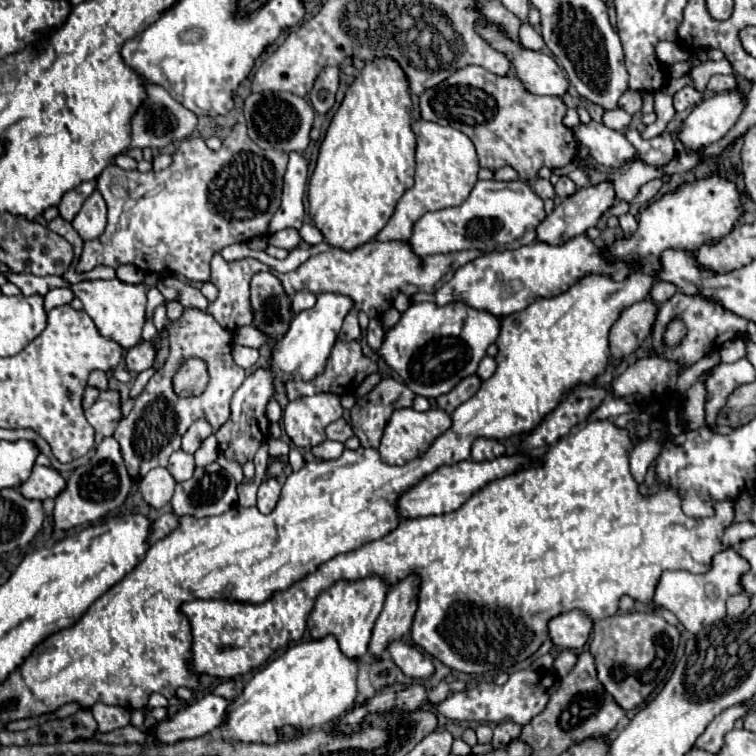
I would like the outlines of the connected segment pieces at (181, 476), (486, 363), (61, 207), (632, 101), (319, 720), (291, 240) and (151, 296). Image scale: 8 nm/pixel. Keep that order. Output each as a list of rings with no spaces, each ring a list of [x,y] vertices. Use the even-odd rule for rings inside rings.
[[[178,450],[174,452],[174,456],[170,456],[170,464],[168,464],[168,470],[170,474],[174,476],[176,482],[184,482],[184,480],[190,480],[192,474],[194,474],[194,454],[188,454],[184,450]]]
[[[484,356],[476,374],[478,374],[478,378],[480,378],[480,380],[488,380],[488,378],[494,374],[494,368],[496,368],[494,358],[492,358],[492,356]]]
[[[92,180],[92,182],[84,182],[84,184],[80,184],[78,188],[66,192],[64,198],[62,198],[60,204],[58,204],[58,212],[60,212],[60,216],[62,216],[64,220],[72,222],[74,216],[78,214],[78,210],[82,208],[84,200],[94,192],[94,188],[96,188],[96,182]]]
[[[626,90],[618,102],[620,102],[618,106],[624,108],[628,114],[640,112],[640,108],[642,108],[642,98],[640,98],[640,92],[636,92],[636,90]]]
[[[328,634],[320,640],[304,640],[304,642],[292,644],[284,654],[280,654],[276,660],[272,660],[266,668],[260,668],[246,684],[242,696],[238,696],[238,700],[232,702],[230,716],[228,716],[226,724],[222,726],[224,740],[276,744],[280,740],[278,730],[282,726],[290,724],[290,726],[296,726],[300,732],[308,732],[312,728],[320,728],[320,726],[336,720],[338,716],[342,716],[342,712],[352,708],[356,702],[358,666],[360,666],[360,660],[344,656],[338,646],[338,640],[332,634]]]
[[[288,228],[288,230],[282,230],[282,232],[274,232],[268,236],[268,244],[272,246],[278,246],[278,248],[284,248],[284,250],[294,250],[300,242],[300,236],[296,230]]]
[[[150,288],[150,290],[148,290],[148,308],[146,308],[148,320],[152,320],[152,312],[154,312],[154,308],[156,308],[160,302],[164,302],[164,296],[162,296],[156,288]]]

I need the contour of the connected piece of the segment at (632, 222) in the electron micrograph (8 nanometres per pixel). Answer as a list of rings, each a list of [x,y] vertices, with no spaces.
[[[624,214],[620,216],[620,228],[626,238],[632,238],[638,232],[638,220],[632,214]]]

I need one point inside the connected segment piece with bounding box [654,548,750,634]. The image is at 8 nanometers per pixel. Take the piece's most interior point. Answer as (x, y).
(696, 600)

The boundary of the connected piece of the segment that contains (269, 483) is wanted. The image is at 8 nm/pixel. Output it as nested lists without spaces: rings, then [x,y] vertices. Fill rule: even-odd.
[[[266,478],[260,488],[258,488],[258,504],[256,508],[262,512],[262,514],[270,514],[280,498],[280,484],[274,480],[274,478]]]

